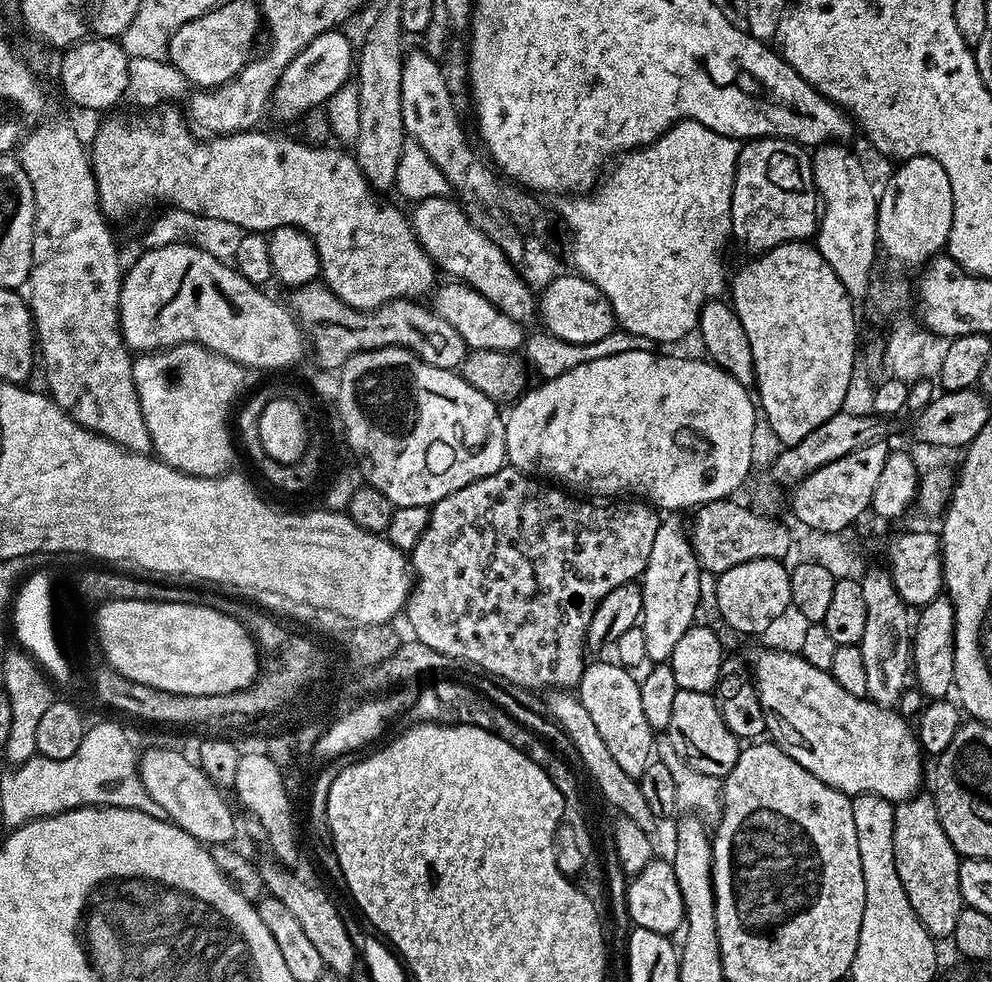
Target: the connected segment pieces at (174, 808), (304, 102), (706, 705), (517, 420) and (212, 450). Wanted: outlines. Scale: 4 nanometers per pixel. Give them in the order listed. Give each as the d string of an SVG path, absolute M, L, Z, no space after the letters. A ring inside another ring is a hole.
M148 748L145 752L143 749L138 756L142 784L150 798L166 810L168 820L177 824L183 832L205 846L227 844L236 832L236 816L224 801L225 793L210 782L199 763L188 756L183 756L176 748Z
M333 30L318 34L318 38L314 38L314 42L310 42L310 46L306 46L306 50L298 53L294 62L282 70L276 89L272 91L271 115L276 115L280 120L299 121L312 108L327 105L328 100L353 79L354 44L342 33Z
M680 690L678 694L674 694L674 710L670 717L670 726L666 729L666 738L674 742L674 750L678 750L678 754L682 754L682 758L686 758L686 762L690 762L694 770L702 770L702 774L721 778L727 776L730 770L734 770L734 762L738 762L742 747L741 741L736 739L730 726L726 726L715 695L694 690Z
M656 350L653 352L634 351L616 354L614 357L598 358L597 361L576 366L560 377L545 379L537 388L534 386L525 391L523 397L515 401L516 409L510 414L507 413L506 416L504 446L507 463L517 468L519 472L525 472L533 478L555 482L576 494L587 493L592 498L620 498L626 491L629 497L639 498L645 502L650 501L652 507L657 510L669 508L668 512L672 514L679 513L679 508L695 510L701 504L726 500L736 494L736 491L743 486L748 471L753 471L754 468L751 462L751 442L758 425L758 404L753 393L745 385L738 383L730 373L724 372L714 363L709 363L707 359L685 360L682 356L664 357L659 354L660 352Z
M179 344L173 348L162 348L159 352L150 352L140 354L133 359L132 373L134 374L134 386L138 390L138 402L142 406L142 418L146 420L146 430L150 432L152 439L152 452L164 463L176 468L179 472L185 472L191 476L223 476L229 471L228 468L232 464L232 459L236 456L236 448L232 445L232 434L234 438L234 428L230 423L228 425L228 415L233 415L232 403L236 400L236 395L240 392L240 387L244 384L245 369L241 368L230 358L226 358L222 354L212 352L208 348L204 348L200 344Z

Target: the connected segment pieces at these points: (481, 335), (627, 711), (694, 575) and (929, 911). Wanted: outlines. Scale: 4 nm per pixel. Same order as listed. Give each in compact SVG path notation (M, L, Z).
M441 283L431 293L430 307L438 314L438 318L446 318L446 322L450 322L450 326L454 326L458 334L462 334L469 349L519 353L525 347L526 331L524 332L525 325L521 321L510 318L502 310L495 308L481 292L475 292L467 284L444 283L448 284Z
M616 662L589 663L580 679L578 695L618 766L622 766L626 774L639 778L654 759L654 729L650 722L646 722L646 714L642 710L639 679Z
M668 516L661 521L650 559L640 579L643 590L640 627L644 632L646 657L651 663L665 663L671 659L675 643L695 623L696 608L702 594L704 572L692 548L689 533L678 519Z
M921 790L895 805L894 866L898 866L898 878L902 878L902 890L906 890L914 914L918 914L922 926L933 938L951 937L958 914L966 907L958 886L961 859L950 838L946 838L942 822L938 822L931 791Z

